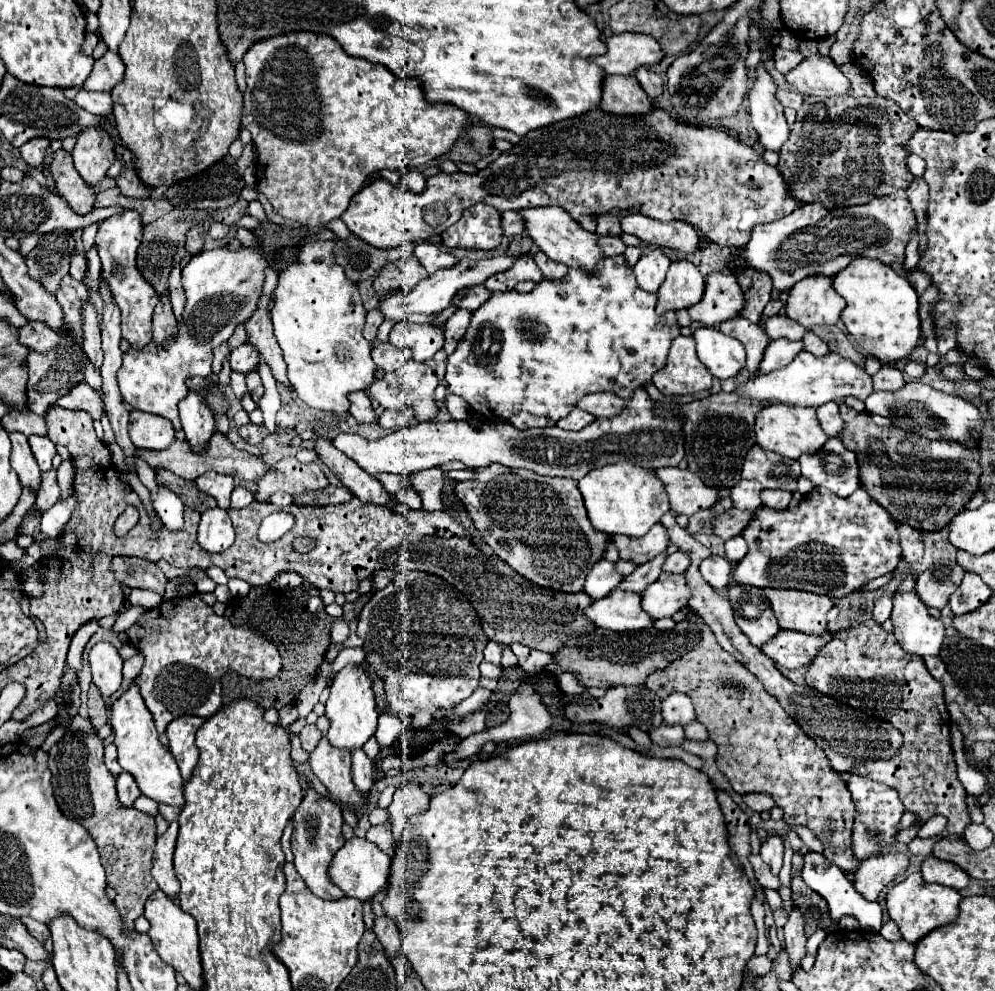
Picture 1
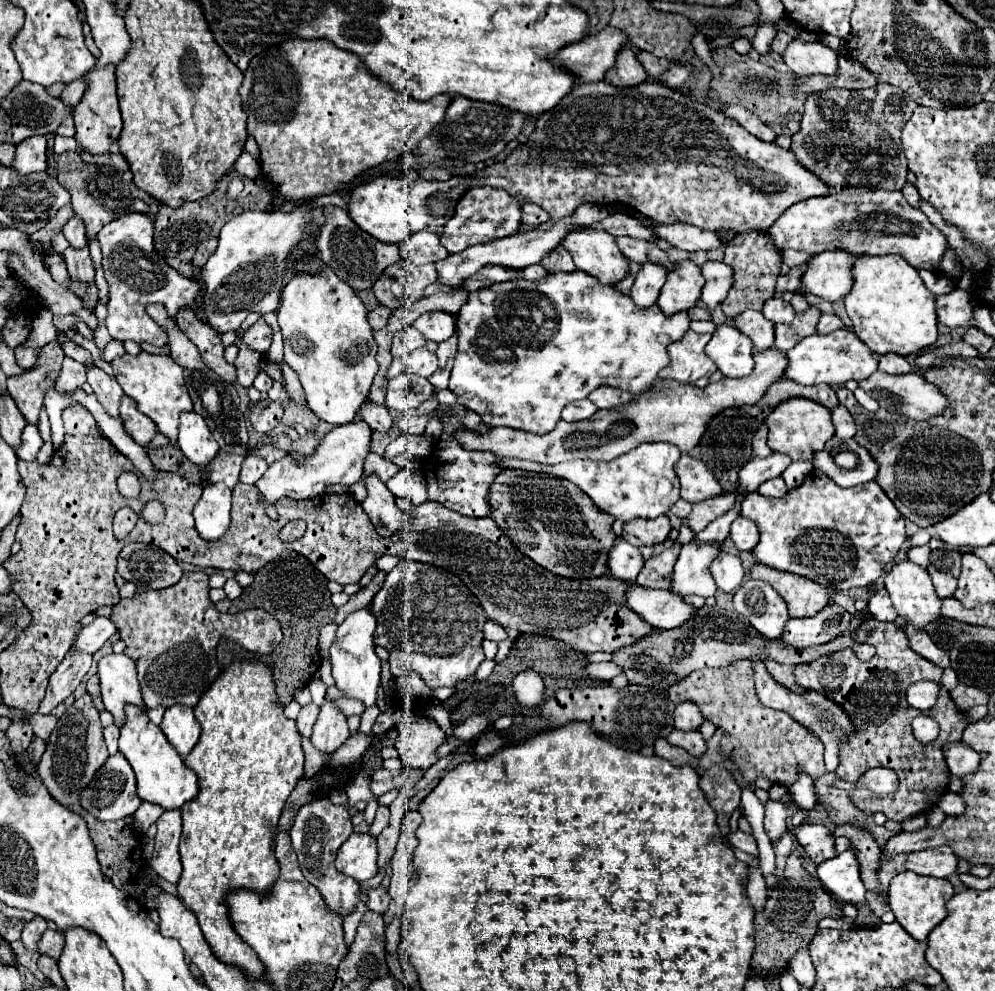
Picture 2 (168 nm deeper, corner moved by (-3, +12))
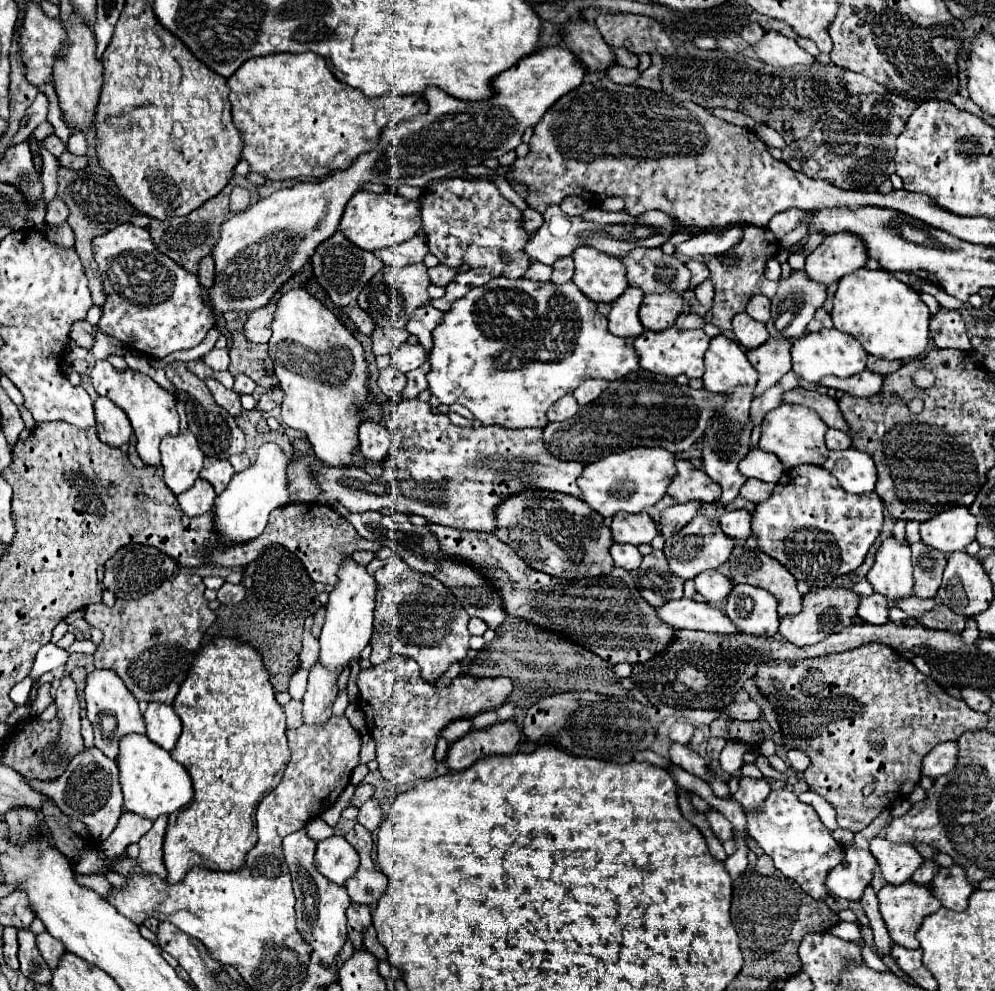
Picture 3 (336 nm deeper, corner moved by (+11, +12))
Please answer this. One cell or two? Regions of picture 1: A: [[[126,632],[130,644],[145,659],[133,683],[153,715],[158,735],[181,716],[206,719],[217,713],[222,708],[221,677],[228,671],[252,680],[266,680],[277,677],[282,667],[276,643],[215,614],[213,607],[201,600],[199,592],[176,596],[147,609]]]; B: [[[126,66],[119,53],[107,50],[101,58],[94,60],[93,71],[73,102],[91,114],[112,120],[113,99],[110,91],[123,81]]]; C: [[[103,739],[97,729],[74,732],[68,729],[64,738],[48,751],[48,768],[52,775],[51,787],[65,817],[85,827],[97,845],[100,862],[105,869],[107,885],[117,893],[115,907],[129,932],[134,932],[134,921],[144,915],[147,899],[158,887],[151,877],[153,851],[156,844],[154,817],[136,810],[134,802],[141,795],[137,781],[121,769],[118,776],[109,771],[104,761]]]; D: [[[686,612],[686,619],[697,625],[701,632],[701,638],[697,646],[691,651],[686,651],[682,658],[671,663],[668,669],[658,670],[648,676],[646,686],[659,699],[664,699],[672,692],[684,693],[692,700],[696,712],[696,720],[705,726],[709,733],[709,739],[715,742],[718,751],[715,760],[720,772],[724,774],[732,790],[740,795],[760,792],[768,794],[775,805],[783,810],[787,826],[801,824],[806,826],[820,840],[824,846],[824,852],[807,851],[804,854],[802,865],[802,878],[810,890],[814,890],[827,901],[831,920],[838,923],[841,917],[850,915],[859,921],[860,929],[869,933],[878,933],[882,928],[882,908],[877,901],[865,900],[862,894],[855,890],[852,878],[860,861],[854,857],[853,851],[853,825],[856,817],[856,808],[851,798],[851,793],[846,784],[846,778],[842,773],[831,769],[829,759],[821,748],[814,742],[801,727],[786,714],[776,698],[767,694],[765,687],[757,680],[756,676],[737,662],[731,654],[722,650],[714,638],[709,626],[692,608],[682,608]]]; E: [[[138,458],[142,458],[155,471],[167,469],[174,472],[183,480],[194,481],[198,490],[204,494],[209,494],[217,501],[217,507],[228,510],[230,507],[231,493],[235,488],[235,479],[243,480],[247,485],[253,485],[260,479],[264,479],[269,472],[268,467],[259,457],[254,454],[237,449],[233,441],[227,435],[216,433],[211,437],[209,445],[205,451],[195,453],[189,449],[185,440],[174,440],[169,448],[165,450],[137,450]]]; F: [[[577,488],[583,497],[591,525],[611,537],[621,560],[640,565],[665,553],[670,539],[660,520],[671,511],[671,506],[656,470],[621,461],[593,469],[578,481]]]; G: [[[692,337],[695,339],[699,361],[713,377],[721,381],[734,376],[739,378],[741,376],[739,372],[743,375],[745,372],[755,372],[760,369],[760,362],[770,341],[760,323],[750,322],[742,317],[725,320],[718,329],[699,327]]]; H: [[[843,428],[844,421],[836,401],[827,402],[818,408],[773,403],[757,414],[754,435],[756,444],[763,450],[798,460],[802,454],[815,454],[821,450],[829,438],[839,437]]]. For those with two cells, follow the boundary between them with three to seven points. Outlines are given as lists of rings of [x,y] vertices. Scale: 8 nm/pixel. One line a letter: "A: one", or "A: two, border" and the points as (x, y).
A: one
B: two, border (82, 88), (96, 91), (109, 92)
C: two, border (116, 776), (114, 783), (116, 801), (121, 806), (133, 807)
D: two, border (822, 854), (837, 866), (851, 878)
E: two, border (234, 479), (231, 475), (210, 470), (202, 473), (194, 481)
F: two, border (659, 523), (655, 523), (643, 535), (634, 536), (616, 533), (611, 538)
G: two, border (718, 328), (722, 333), (734, 337), (744, 347), (745, 371)
H: two, border (816, 408), (815, 412), (819, 425), (829, 437)

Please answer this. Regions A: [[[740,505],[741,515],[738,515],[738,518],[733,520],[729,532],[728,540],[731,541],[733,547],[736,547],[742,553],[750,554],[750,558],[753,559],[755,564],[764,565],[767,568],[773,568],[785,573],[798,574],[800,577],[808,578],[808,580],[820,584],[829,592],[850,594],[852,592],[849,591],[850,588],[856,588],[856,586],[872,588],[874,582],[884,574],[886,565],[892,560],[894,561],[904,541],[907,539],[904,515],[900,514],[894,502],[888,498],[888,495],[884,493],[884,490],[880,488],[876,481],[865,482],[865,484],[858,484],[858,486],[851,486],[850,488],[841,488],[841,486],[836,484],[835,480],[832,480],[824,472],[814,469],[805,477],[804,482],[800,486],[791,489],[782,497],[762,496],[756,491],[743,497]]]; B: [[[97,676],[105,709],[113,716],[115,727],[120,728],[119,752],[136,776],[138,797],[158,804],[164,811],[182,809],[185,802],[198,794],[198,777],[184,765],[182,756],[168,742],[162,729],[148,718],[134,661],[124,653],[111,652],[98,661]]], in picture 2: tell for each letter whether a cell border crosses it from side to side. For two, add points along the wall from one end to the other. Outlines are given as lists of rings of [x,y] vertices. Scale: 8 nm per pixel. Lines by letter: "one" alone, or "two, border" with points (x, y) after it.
A: two, border (740, 515), (749, 519), (758, 531), (758, 540), (750, 550), (750, 553)
B: two, border (143, 707), (141, 705), (126, 704), (123, 707), (124, 721), (120, 727)

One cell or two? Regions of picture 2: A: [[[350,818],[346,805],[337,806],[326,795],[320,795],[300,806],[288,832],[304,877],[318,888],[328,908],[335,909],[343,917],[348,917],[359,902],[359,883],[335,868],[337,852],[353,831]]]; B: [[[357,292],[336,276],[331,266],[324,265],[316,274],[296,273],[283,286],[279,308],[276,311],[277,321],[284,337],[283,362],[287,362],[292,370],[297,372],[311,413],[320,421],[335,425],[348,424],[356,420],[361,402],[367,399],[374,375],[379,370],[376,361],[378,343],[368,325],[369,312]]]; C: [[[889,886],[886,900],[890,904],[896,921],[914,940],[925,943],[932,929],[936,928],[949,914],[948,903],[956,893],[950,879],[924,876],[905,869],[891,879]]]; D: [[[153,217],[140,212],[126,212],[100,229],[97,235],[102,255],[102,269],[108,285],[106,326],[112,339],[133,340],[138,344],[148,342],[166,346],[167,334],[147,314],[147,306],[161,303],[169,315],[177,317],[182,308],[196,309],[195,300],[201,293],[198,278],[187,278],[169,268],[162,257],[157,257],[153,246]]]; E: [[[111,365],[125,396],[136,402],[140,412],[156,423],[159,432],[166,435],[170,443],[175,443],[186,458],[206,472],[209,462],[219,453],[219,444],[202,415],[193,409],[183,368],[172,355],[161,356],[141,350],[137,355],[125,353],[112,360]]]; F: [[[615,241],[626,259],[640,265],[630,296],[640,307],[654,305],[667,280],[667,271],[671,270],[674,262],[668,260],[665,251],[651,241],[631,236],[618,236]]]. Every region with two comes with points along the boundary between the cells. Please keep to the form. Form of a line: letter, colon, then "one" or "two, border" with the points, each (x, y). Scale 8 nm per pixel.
A: one
B: one
C: one
D: one
E: two, border (193, 409), (184, 410), (179, 414), (175, 442)
F: two, border (640, 265), (644, 261), (655, 261), (667, 270)

